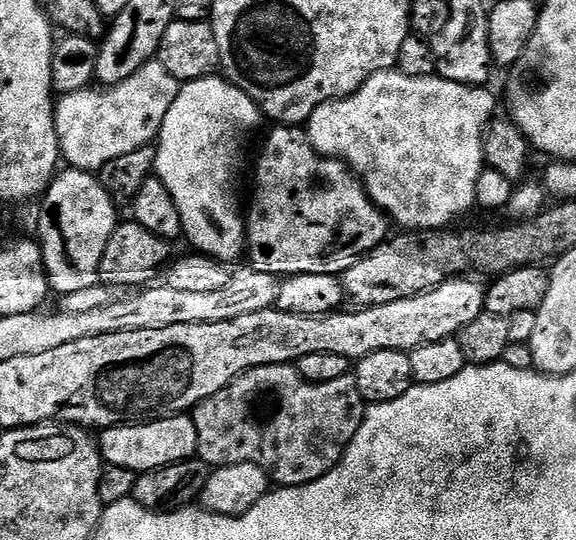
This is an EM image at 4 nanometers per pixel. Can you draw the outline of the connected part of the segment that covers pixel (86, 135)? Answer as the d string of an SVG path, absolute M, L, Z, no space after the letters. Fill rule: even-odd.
M156 60L148 61L129 79L118 81L115 85L103 88L88 87L72 93L62 94L55 102L55 126L59 136L59 151L62 160L72 169L98 171L113 159L121 155L129 155L129 151L137 151L142 145L150 145L158 138L161 127L165 123L165 115L169 115L169 107L173 107L173 99L177 99L181 82L163 64Z

